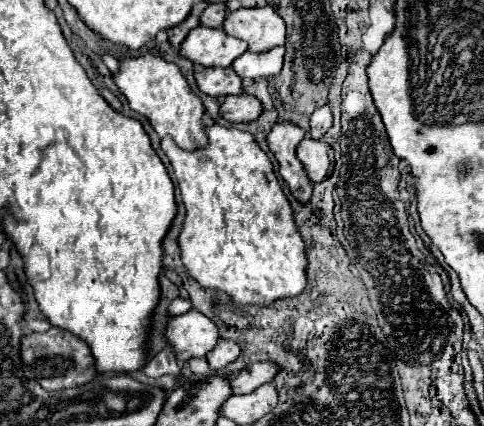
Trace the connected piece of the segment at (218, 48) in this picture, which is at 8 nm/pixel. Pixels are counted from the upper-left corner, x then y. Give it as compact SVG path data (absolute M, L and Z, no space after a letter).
M198 26L190 30L180 46L180 54L202 66L228 68L240 54L248 50L248 44L240 38L228 36L222 28Z

